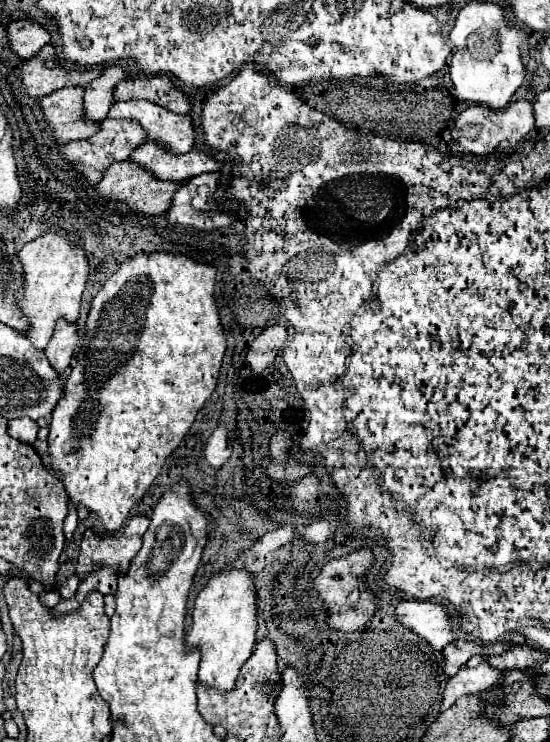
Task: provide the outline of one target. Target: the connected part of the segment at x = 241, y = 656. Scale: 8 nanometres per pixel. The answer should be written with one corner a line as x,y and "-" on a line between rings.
226,567
208,581
196,597
186,647
200,651
198,681
202,685
214,685
222,693
234,689
242,663
256,647
256,593
250,573

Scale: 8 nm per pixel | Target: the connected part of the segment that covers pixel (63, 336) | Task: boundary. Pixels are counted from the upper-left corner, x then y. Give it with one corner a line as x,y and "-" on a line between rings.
58,321
58,329
54,329
50,345
46,347
44,353
60,377
64,375
64,369
70,365
70,359
76,351
76,345
78,345
76,325
74,323
70,325
66,321

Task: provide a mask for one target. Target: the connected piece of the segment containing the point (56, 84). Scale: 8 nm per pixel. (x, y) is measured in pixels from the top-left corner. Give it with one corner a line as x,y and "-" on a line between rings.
44,45
34,57
22,63
22,85
30,97
44,97
64,87
84,87
102,69
64,69
56,59
54,45

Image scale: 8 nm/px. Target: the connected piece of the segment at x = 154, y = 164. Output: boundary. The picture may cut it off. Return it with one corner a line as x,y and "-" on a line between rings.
150,141
138,145
130,153
128,161
144,167
148,173
152,173
160,181
184,181
184,179
220,169
220,161
208,157
202,151
190,151
190,153
184,153
182,157
174,157
158,149
158,145

